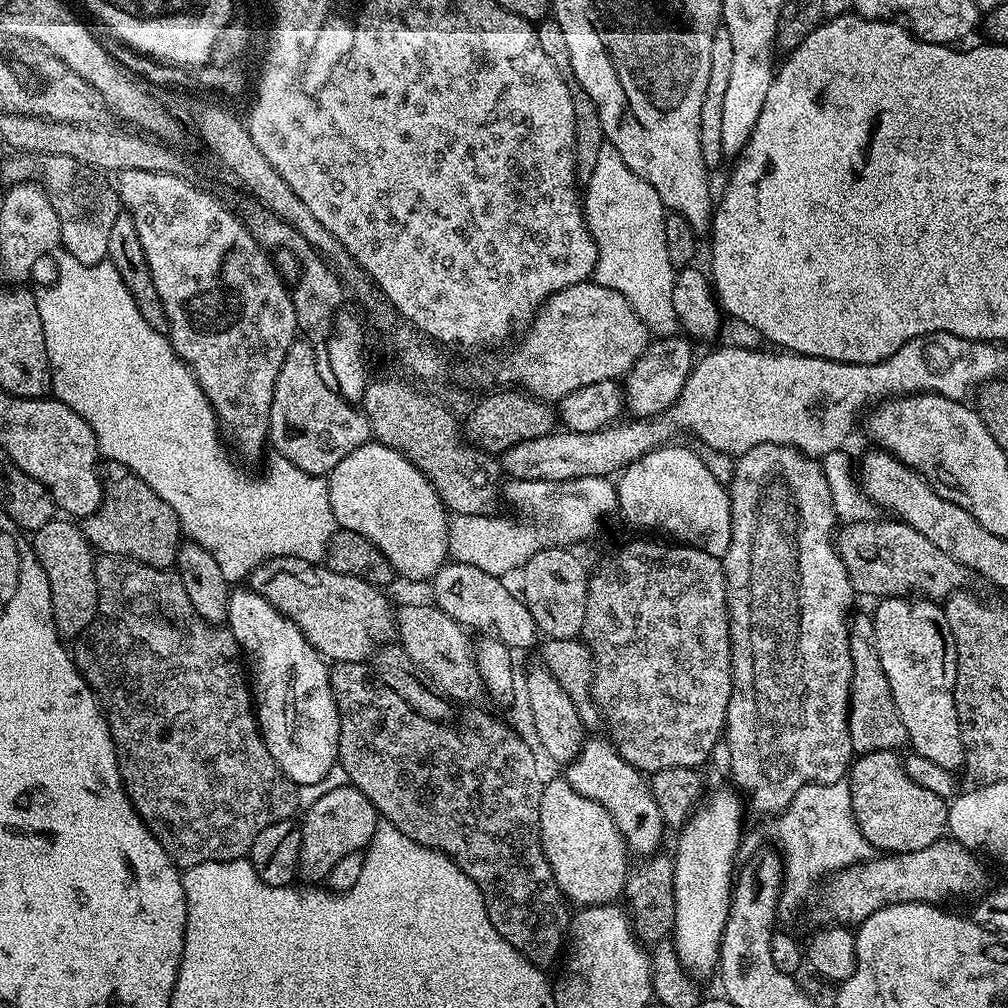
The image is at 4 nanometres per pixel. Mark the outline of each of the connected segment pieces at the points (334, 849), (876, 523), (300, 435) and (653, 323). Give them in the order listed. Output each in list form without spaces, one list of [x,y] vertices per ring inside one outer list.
[[[343,786],[324,792],[308,808],[300,824],[302,830],[302,850],[300,851],[301,877],[323,881],[334,870],[334,865],[346,854],[364,852],[372,842],[372,835],[378,827],[378,813],[372,800],[357,788]]]
[[[873,518],[864,521],[845,523],[835,533],[836,552],[846,566],[853,593],[864,596],[907,596],[915,594],[933,602],[943,601],[954,592],[967,589],[968,579],[973,579],[973,572],[962,562],[950,558],[943,550],[938,550],[930,538],[918,534],[903,520],[895,518]]]
[[[298,338],[290,346],[282,362],[282,370],[278,372],[278,382],[274,382],[274,402],[270,406],[268,439],[278,455],[294,462],[298,470],[306,470],[306,474],[327,477],[328,473],[334,470],[334,466],[338,466],[338,462],[346,458],[346,454],[358,450],[358,446],[369,443],[372,430],[363,411],[355,403],[344,400],[326,379],[325,373],[320,373],[320,368],[316,365],[315,351],[317,352],[317,349],[304,338]]]
[[[604,141],[597,153],[597,161],[591,176],[585,183],[586,194],[582,196],[584,220],[587,230],[595,242],[596,262],[591,279],[593,283],[617,290],[626,298],[629,306],[639,316],[639,320],[657,337],[675,335],[680,328],[678,318],[672,308],[676,269],[666,251],[665,218],[666,209],[654,186],[640,178],[624,162],[618,150]]]

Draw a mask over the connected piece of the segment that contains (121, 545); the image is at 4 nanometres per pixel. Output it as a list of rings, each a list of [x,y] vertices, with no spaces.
[[[131,474],[120,475],[124,476],[118,477],[117,480],[109,479],[105,483],[104,500],[98,506],[98,510],[94,514],[83,517],[84,537],[97,553],[105,556],[129,556],[131,560],[155,568],[171,569],[176,563],[176,555],[182,543],[178,514],[174,514],[174,510],[170,510],[170,506],[166,506],[166,502],[162,502],[162,498],[158,498],[158,494],[154,494],[154,490],[150,490],[150,486],[142,482],[142,478]]]

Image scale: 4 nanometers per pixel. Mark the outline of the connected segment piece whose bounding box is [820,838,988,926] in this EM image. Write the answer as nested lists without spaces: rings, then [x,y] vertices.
[[[951,838],[936,840],[926,846],[926,850],[876,854],[871,859],[831,873],[823,881],[824,893],[820,896],[820,904],[828,911],[829,921],[837,925],[859,926],[874,914],[874,910],[885,908],[887,904],[917,900],[940,906],[951,896],[979,897],[988,880],[988,872],[980,865],[979,858],[973,849]]]

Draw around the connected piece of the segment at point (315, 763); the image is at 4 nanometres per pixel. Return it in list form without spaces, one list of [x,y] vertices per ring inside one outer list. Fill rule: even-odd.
[[[236,586],[231,589],[226,624],[231,628],[234,638],[240,644],[241,653],[246,657],[246,664],[250,669],[250,688],[254,693],[256,719],[274,762],[297,786],[322,783],[327,778],[328,771],[337,767],[340,755],[340,715],[328,677],[329,665],[304,637],[300,627],[283,616],[273,604],[266,602],[266,598],[262,598],[262,594],[258,594],[250,586]]]

